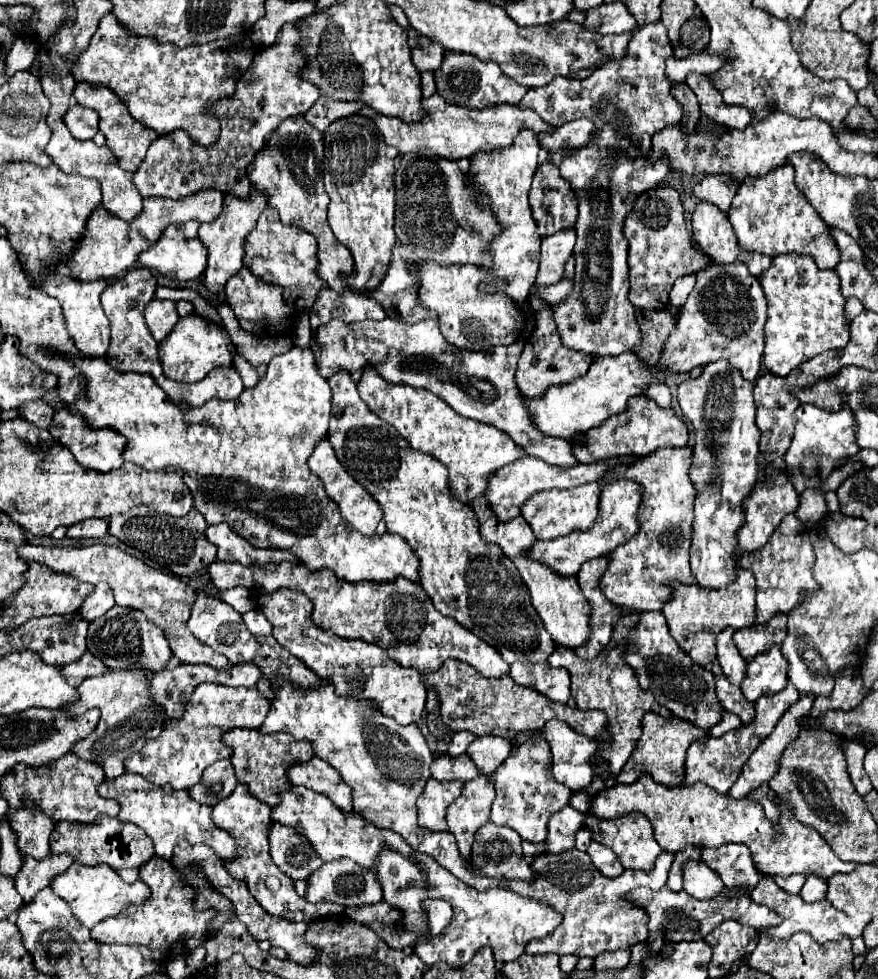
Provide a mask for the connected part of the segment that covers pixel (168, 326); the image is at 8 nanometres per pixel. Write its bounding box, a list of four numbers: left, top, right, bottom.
[144,298,180,342]

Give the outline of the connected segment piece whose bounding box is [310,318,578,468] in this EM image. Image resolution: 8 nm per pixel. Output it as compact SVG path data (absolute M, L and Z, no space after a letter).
M394 318L382 322L366 320L346 324L342 320L330 320L326 326L318 326L312 334L310 348L316 358L316 368L322 378L332 378L338 372L358 372L366 364L378 368L382 378L390 382L404 382L414 388L424 388L444 402L448 402L458 414L486 422L502 432L506 432L518 446L524 448L528 456L540 458L546 464L570 468L578 460L570 452L570 442L562 438L552 438L530 424L522 400L518 400L518 386L514 384L516 362L524 348L524 340L516 340L510 346L498 346L492 350L458 350L450 348L440 334L438 320L428 318L416 324L406 324Z

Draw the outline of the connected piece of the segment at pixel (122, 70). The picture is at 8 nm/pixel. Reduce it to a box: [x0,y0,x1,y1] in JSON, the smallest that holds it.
[70,14,254,146]

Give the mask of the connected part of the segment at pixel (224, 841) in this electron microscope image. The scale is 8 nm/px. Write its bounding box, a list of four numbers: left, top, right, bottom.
[98,772,236,860]

